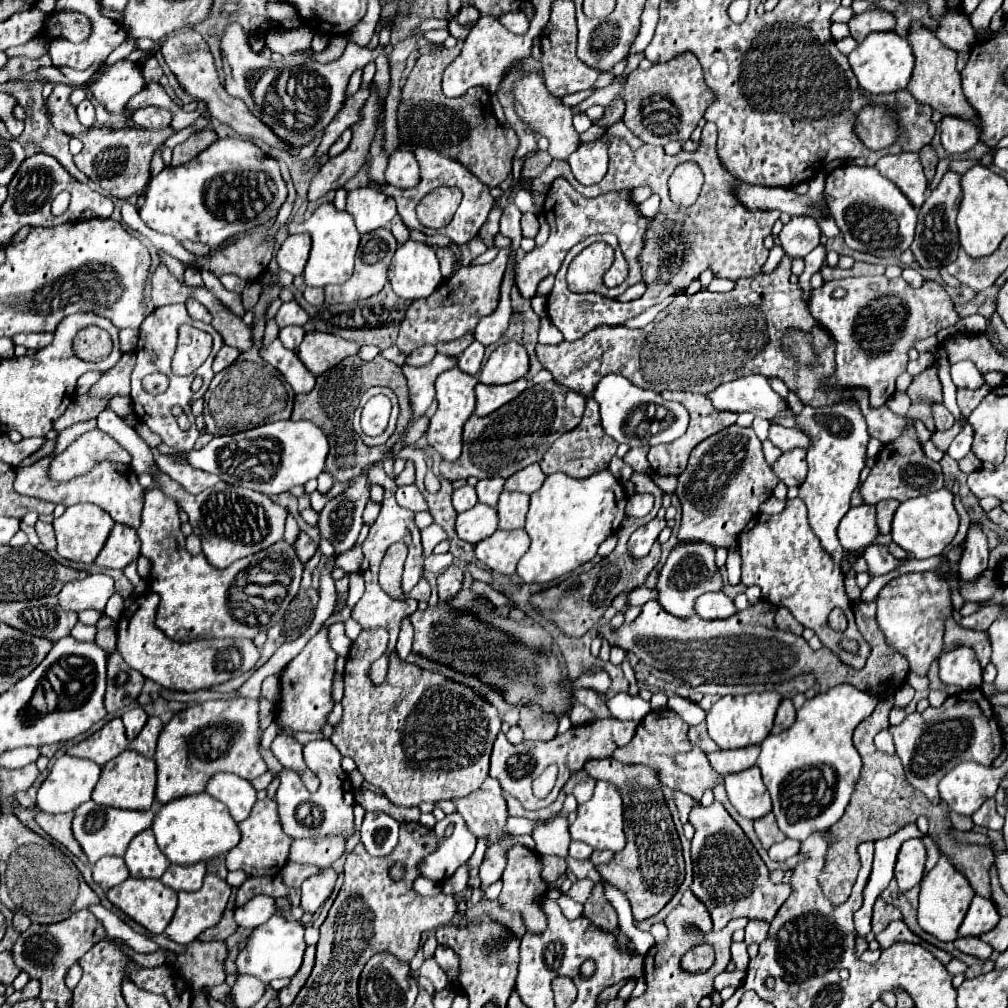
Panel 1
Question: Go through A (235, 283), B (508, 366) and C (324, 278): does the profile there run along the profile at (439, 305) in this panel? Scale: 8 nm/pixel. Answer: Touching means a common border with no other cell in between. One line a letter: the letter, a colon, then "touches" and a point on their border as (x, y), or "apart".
A: apart
B: apart
C: apart

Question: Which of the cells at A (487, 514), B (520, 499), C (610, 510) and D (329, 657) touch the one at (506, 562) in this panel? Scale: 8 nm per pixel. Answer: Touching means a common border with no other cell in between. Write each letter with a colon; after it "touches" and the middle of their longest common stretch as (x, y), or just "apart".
A: touches (485, 537)
B: touches (510, 529)
C: touches (526, 550)
D: apart

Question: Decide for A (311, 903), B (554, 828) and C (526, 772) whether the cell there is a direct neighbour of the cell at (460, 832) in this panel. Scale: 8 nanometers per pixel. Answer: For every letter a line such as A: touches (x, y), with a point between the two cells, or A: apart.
A: apart
B: apart
C: apart

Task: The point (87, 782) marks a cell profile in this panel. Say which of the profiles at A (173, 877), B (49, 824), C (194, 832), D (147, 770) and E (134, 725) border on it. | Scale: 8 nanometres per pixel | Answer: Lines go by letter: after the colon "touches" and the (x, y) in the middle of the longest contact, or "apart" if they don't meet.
A: apart
B: touches (53, 813)
C: apart
D: touches (96, 784)
E: apart

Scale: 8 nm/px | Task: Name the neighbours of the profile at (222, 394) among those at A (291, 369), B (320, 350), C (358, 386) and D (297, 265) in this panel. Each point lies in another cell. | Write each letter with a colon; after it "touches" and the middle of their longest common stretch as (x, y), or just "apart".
A: touches (278, 371)
B: apart
C: touches (292, 408)
D: apart

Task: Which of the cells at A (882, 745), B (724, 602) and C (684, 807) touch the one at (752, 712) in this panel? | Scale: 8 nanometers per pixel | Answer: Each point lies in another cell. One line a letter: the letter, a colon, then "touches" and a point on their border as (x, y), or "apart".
A: apart
B: apart
C: apart

